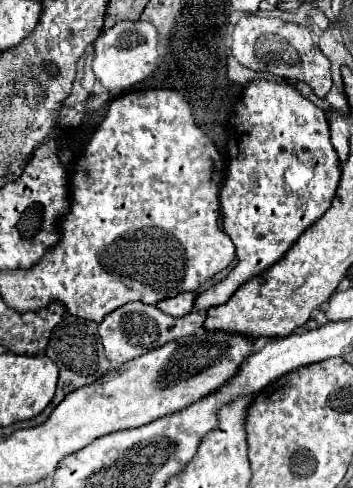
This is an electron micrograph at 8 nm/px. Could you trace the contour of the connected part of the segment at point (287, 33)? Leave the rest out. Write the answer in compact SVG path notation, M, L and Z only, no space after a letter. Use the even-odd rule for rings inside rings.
M242 16L232 32L232 56L246 68L266 70L280 78L292 78L306 82L318 98L326 98L332 88L330 62L314 44L310 30L306 26L286 22L282 18L262 18L262 16Z

